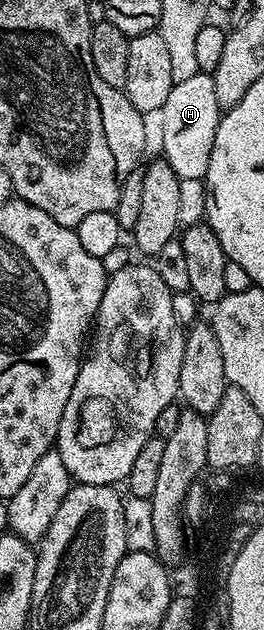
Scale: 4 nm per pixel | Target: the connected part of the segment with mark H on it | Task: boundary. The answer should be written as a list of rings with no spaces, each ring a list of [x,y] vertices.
[[[198,72],[185,81],[175,83],[172,92],[158,112],[162,127],[163,156],[183,182],[203,180],[211,161],[212,144],[222,116],[216,101],[216,87],[209,72]]]

